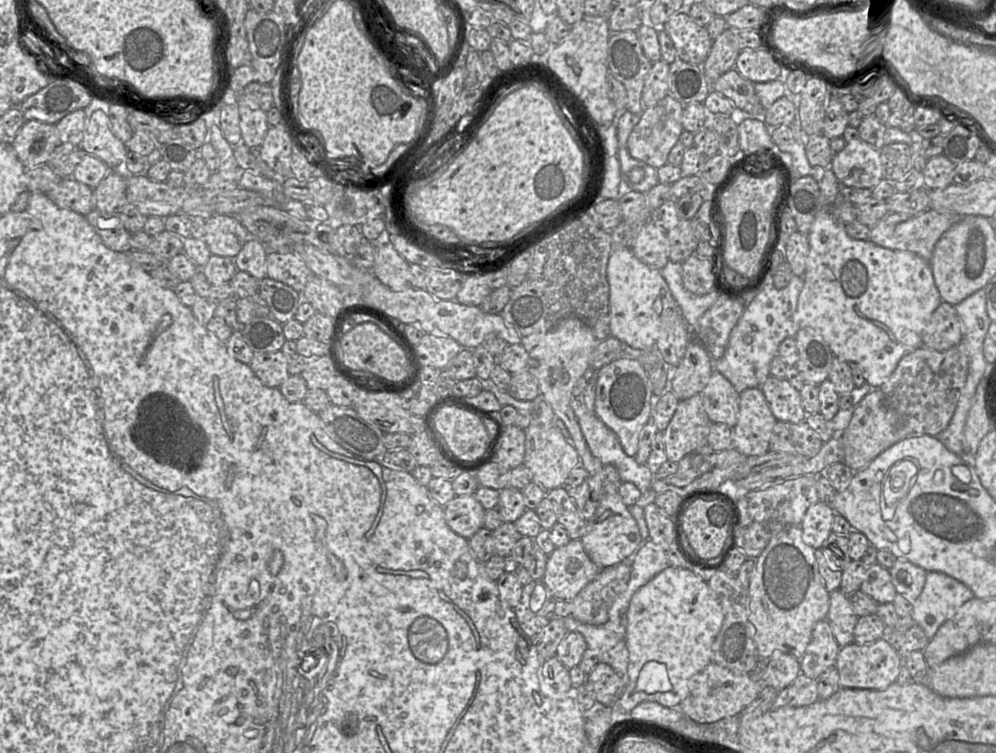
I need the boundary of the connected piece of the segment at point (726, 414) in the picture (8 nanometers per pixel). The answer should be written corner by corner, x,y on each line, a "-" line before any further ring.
714,370
701,394
710,422
722,423
734,428
737,423
740,400
740,394
734,386

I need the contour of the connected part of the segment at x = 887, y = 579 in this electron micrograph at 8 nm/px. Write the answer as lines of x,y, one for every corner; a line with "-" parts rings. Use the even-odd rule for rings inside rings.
878,563
867,567
860,591
879,604
892,603
897,595
889,569

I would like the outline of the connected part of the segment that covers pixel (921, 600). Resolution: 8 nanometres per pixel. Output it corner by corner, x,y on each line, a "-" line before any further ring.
927,572
924,588
913,602
911,616
931,640
939,627
972,598
973,592
962,582
941,572

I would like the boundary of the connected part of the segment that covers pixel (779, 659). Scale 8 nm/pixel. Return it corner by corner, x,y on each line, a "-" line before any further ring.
775,651
769,658
762,685
781,691
787,688
801,673
799,660
793,655

